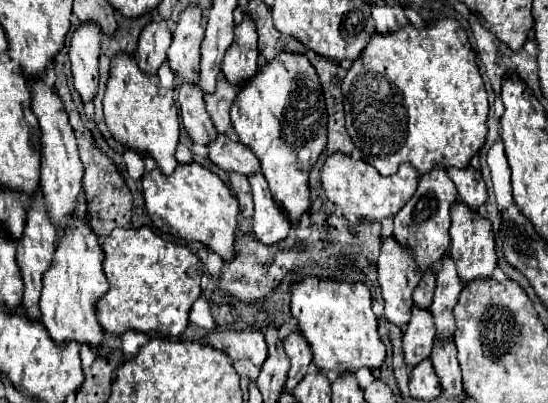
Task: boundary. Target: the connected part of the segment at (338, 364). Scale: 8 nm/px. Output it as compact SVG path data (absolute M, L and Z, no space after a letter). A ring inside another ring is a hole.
M304 277L290 287L290 311L298 319L298 329L314 353L314 365L330 377L344 371L358 371L368 365L378 369L386 357L386 347L378 335L378 317L370 305L366 283L348 283L320 277Z

